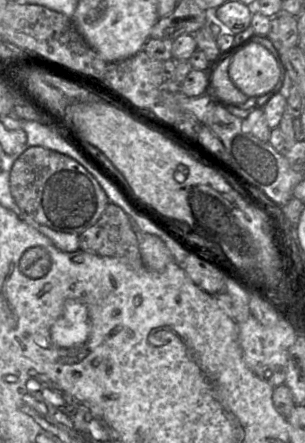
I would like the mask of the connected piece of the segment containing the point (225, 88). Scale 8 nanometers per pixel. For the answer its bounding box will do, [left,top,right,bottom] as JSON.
[209,53,251,105]

